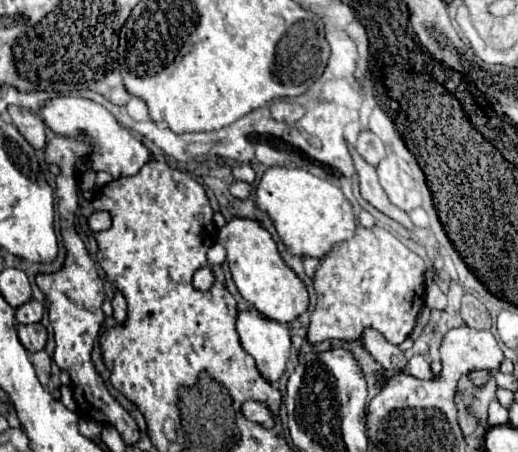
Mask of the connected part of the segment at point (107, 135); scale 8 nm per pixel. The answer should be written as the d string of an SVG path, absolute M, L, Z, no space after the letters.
M58 96L52 100L46 100L38 112L36 112L44 124L54 130L56 134L62 136L80 136L86 134L94 140L94 150L90 154L90 164L94 170L106 170L110 172L114 178L120 176L134 176L148 160L150 160L150 152L148 148L136 140L124 126L120 126L116 122L116 118L100 104L88 100L88 98L78 98L78 96Z

